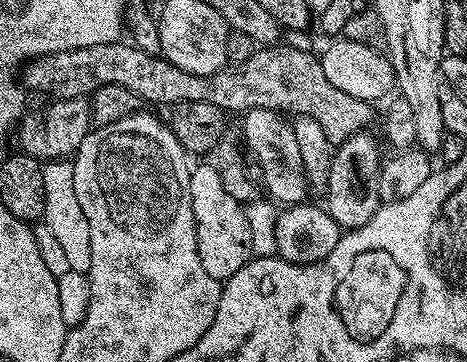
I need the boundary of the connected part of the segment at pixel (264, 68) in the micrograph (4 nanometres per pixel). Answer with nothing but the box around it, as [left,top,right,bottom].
[21,39,372,143]

